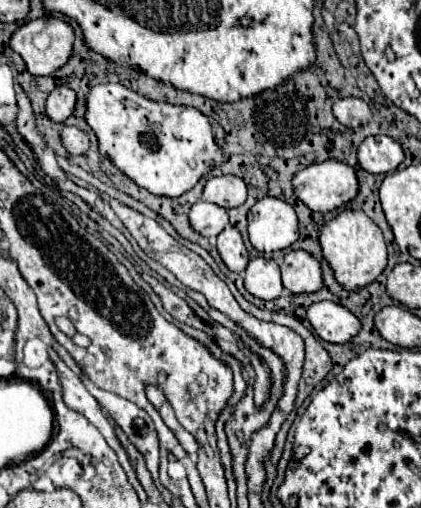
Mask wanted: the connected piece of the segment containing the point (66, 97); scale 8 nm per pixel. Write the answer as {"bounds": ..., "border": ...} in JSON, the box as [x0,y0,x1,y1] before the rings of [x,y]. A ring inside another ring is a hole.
{"bounds":[46,87,76,121],"border":[[[56,87],[46,101],[46,113],[52,121],[66,121],[72,113],[74,113],[74,105],[76,105],[76,91],[70,87]]]}

